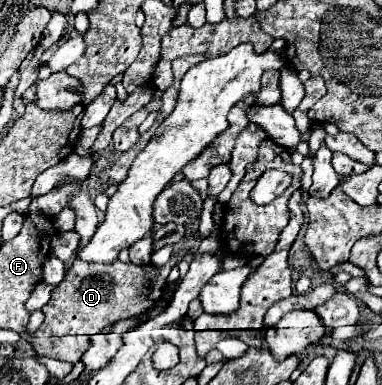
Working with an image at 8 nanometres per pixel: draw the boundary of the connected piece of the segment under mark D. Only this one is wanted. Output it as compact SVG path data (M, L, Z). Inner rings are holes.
M193 233L163 267L155 267L155 265L139 267L133 263L125 265L121 261L115 261L113 265L103 265L103 263L85 263L75 259L65 279L51 291L49 303L43 307L45 321L36 333L25 335L25 339L31 343L37 355L53 357L67 363L77 363L81 359L81 353L87 349L87 345L90 345L90 336L93 333L99 333L101 329L117 321L137 317L149 311L161 299L169 271L177 267L187 253L195 255L199 245L201 245L201 237Z

